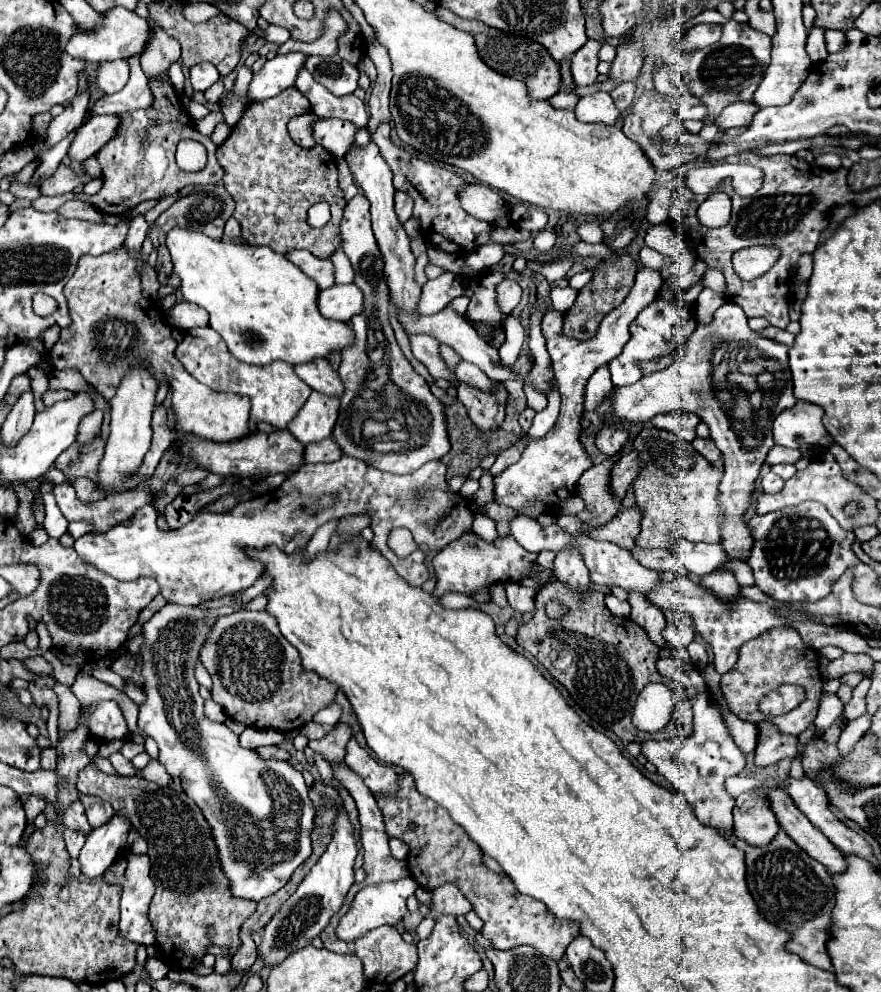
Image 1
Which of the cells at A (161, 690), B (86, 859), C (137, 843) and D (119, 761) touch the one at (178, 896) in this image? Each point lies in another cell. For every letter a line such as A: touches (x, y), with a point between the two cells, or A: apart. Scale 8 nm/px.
A: touches (216, 850)
B: touches (126, 817)
C: touches (143, 839)
D: touches (126, 775)

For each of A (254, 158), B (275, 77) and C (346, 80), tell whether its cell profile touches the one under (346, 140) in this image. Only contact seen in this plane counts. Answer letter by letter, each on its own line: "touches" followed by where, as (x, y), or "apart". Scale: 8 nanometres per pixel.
A: touches (327, 150)
B: apart
C: apart

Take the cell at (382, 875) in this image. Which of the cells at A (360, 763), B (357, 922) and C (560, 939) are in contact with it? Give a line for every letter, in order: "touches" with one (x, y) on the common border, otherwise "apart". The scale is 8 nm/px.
A: touches (359, 775)
B: touches (371, 884)
C: touches (381, 815)

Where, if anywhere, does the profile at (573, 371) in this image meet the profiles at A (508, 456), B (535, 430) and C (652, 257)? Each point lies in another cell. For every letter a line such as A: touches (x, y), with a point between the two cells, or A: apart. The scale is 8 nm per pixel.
A: touches (514, 461)
B: touches (555, 422)
C: touches (651, 268)

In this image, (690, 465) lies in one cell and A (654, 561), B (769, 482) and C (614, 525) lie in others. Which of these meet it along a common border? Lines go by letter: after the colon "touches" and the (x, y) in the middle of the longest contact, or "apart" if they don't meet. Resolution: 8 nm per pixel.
A: touches (652, 549)
B: apart
C: touches (640, 523)

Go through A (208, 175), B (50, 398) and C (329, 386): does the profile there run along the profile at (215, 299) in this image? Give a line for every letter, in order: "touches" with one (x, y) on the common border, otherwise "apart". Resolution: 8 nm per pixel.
A: apart
B: apart
C: touches (312, 361)

